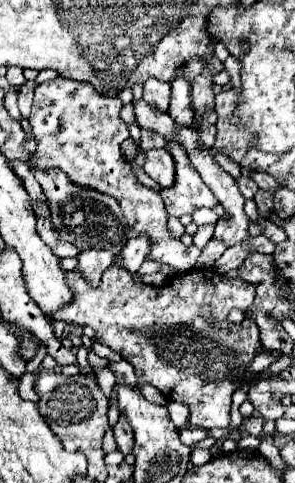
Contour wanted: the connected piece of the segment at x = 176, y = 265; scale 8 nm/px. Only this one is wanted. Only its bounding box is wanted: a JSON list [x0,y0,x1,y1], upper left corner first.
[29,79,201,273]

